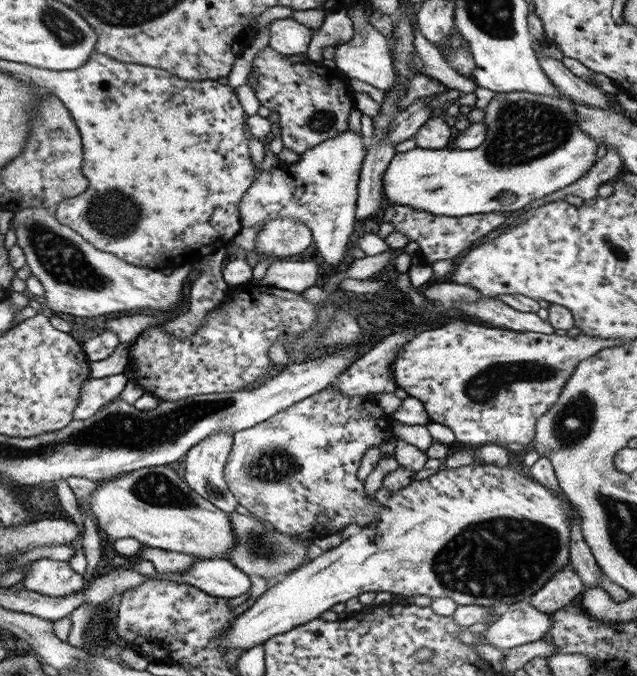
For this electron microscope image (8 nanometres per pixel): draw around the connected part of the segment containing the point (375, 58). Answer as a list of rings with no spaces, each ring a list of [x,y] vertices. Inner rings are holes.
[[[347,9],[345,11],[353,27],[353,35],[345,44],[333,46],[333,60],[335,66],[344,72],[348,78],[355,78],[361,82],[366,82],[379,90],[391,90],[395,88],[395,67],[393,67],[391,50],[388,39],[381,35],[367,19],[367,10]]]

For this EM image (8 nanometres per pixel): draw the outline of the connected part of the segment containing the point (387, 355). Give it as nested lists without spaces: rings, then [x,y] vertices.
[[[416,326],[407,328],[400,333],[393,333],[386,338],[383,338],[366,354],[362,354],[359,359],[355,359],[349,368],[343,370],[340,376],[337,376],[329,385],[329,389],[334,389],[341,392],[341,396],[355,396],[357,394],[376,394],[378,392],[393,392],[397,389],[392,382],[392,371],[390,366],[394,362],[396,350],[400,348],[405,341],[416,336]]]

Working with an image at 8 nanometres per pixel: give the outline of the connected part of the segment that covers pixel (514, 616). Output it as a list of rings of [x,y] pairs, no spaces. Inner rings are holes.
[[[526,600],[511,603],[483,632],[483,642],[506,650],[541,639],[549,629],[550,616],[535,610]]]

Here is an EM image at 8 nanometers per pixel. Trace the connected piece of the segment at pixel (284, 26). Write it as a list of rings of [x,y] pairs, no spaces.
[[[291,17],[276,19],[268,25],[269,42],[271,49],[280,55],[303,54],[311,40],[312,30],[299,24]]]

